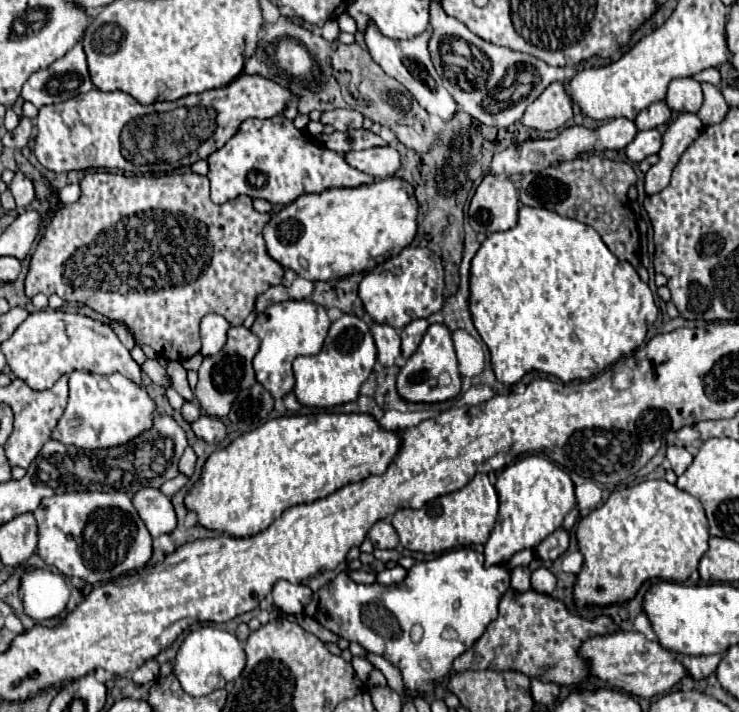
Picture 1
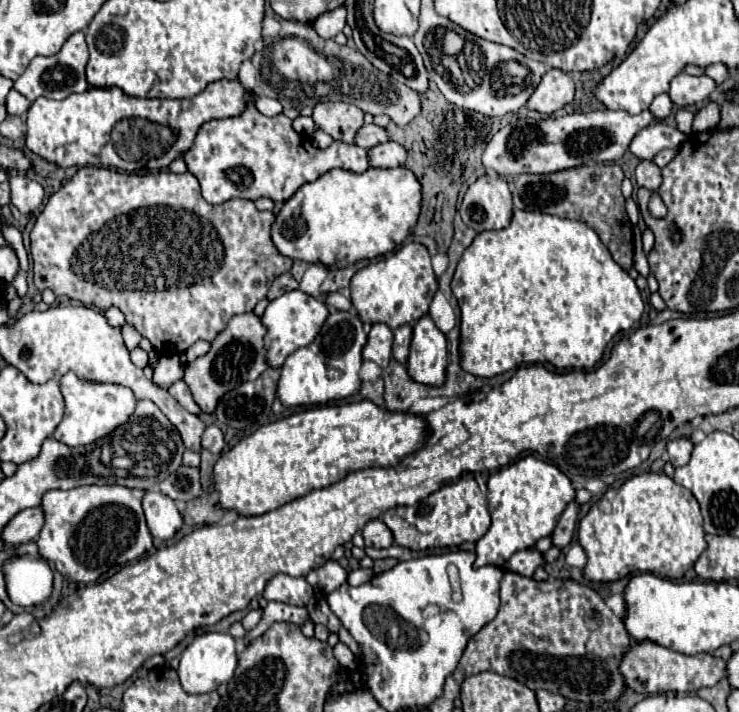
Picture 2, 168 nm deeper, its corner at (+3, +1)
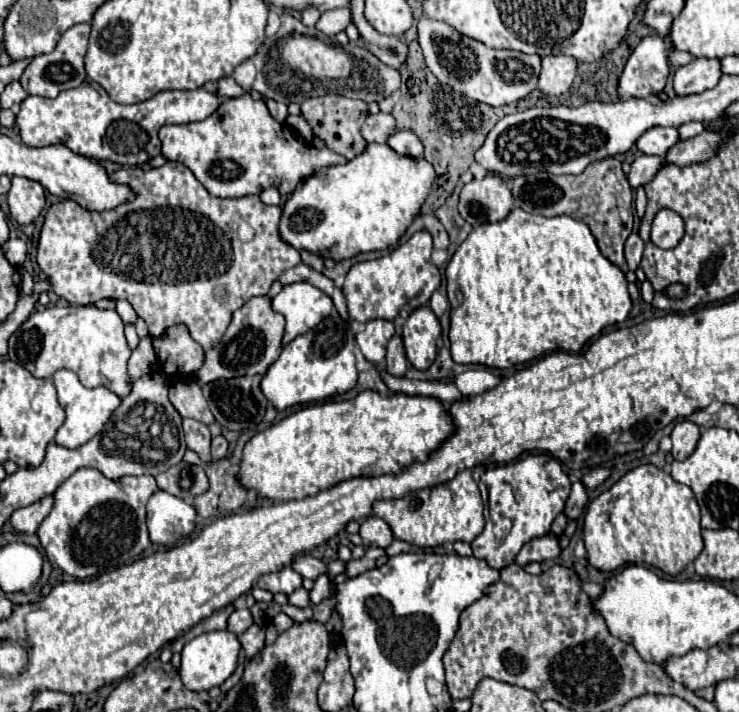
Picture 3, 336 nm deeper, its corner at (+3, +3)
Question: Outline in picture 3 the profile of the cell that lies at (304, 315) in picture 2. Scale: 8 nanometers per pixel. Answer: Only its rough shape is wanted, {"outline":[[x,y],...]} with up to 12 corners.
{"outline":[[292,283],[272,299],[286,317],[284,343],[332,311],[310,283]]}

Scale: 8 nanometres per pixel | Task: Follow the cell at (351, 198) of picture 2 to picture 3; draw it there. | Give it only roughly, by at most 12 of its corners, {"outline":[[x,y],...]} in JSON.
{"outline":[[368,143],[284,205],[288,245],[386,249],[430,193],[424,157]]}

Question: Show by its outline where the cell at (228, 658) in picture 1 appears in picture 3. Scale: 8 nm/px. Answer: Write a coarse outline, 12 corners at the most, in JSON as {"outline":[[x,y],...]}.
{"outline":[[230,631],[194,637],[182,649],[190,691],[220,687],[236,671],[240,643]]}

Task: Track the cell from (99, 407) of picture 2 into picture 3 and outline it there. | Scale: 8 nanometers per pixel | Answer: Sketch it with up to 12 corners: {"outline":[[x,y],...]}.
{"outline":[[68,369],[52,381],[66,421],[54,441],[76,449],[102,431],[120,397],[84,387]]}

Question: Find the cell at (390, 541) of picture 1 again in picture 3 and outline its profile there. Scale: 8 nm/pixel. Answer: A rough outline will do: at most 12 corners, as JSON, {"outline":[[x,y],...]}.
{"outline":[[376,515],[360,523],[366,547],[388,547],[394,541],[388,523]]}

